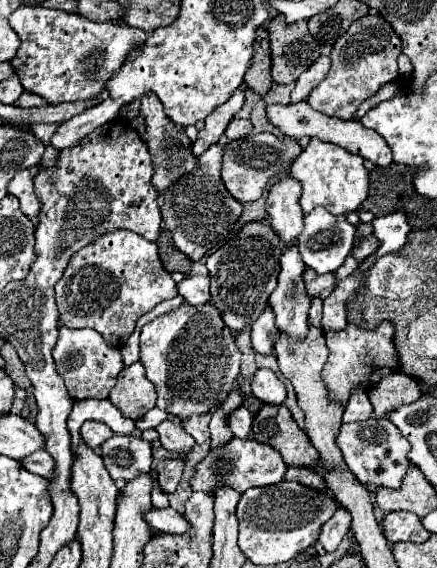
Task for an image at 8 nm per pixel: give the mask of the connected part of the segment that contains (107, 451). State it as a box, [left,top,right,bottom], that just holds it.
[100,435,152,481]

